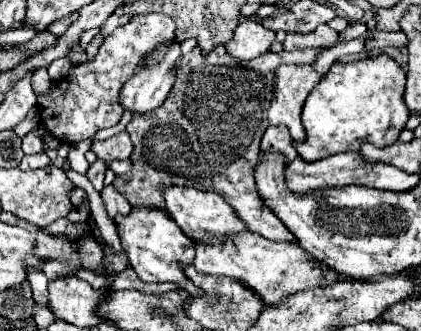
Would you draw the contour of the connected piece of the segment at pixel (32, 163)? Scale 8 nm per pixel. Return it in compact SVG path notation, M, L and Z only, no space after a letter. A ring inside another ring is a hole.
M39 152L39 154L33 154L33 156L25 156L25 158L21 160L19 168L21 168L21 170L37 170L37 168L43 168L43 166L47 166L47 164L51 164L51 160L47 158L45 152Z

